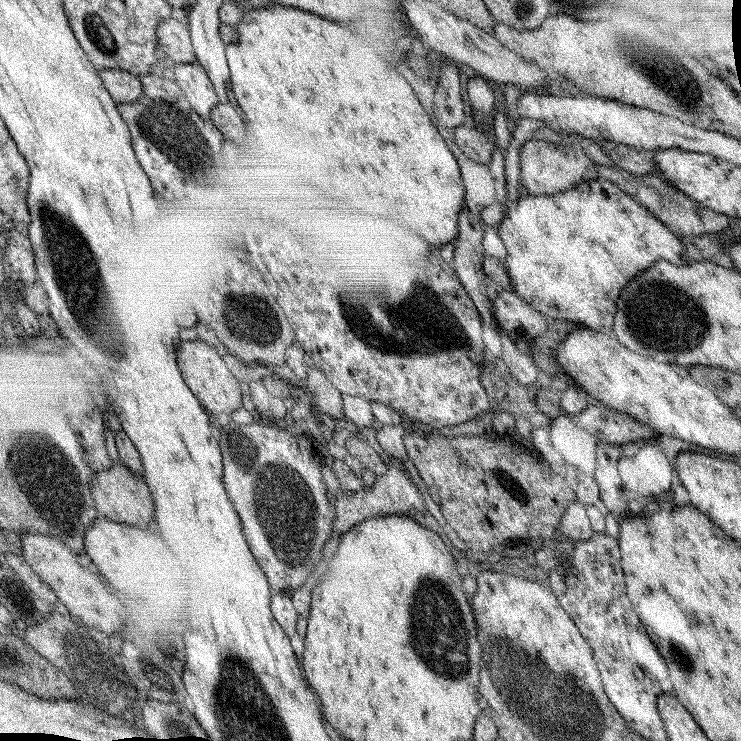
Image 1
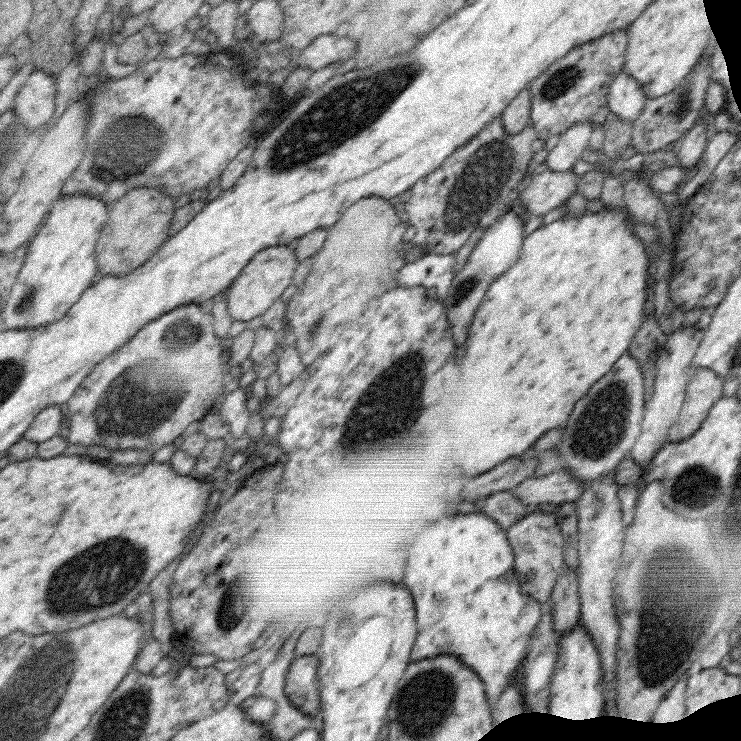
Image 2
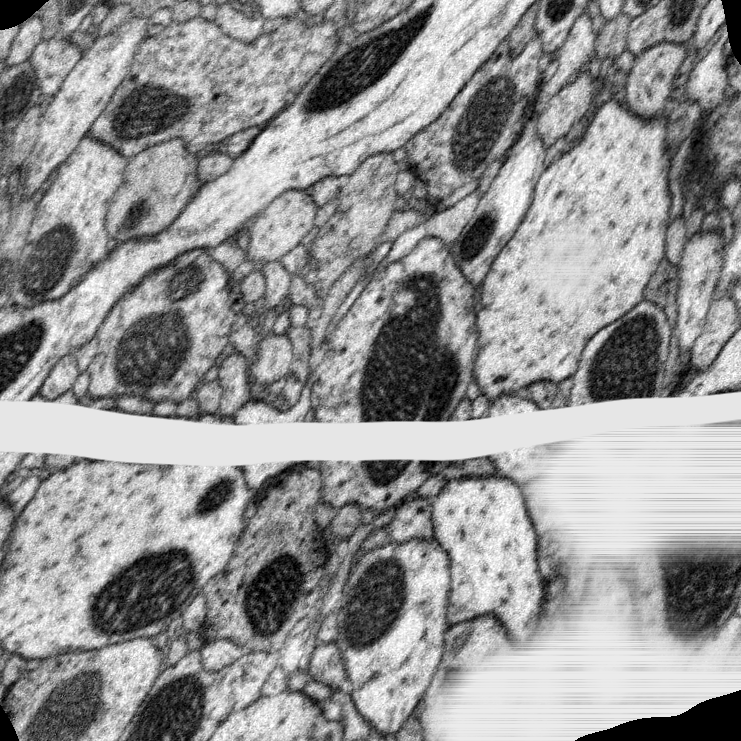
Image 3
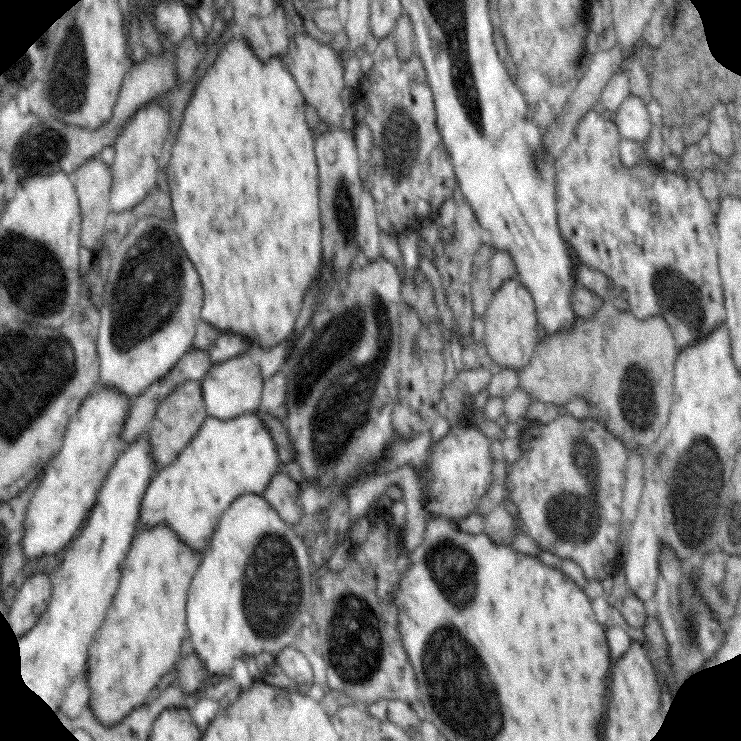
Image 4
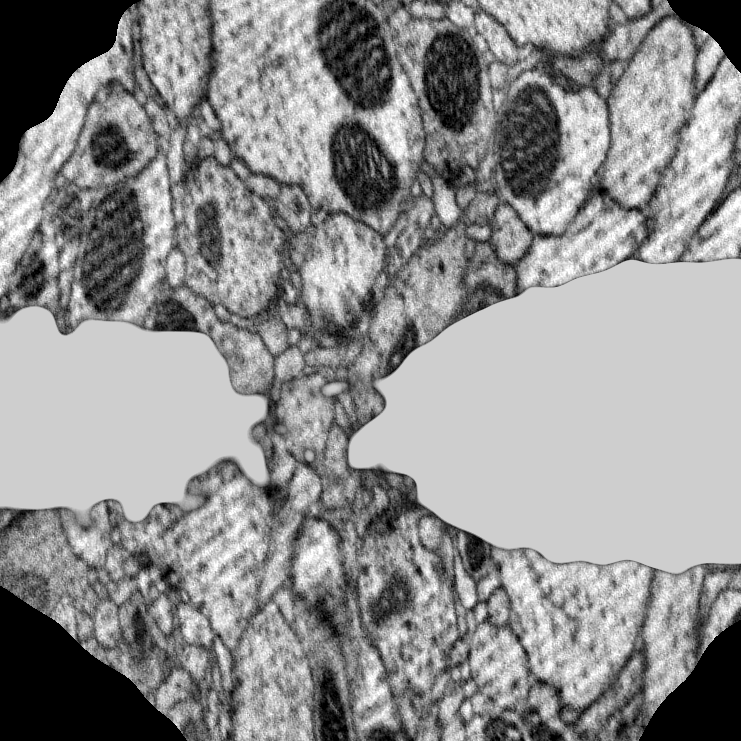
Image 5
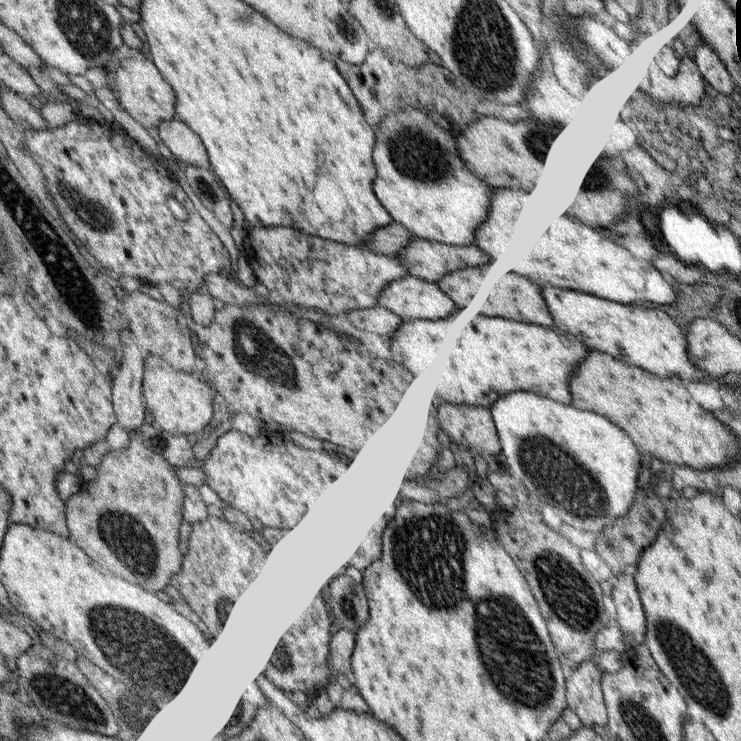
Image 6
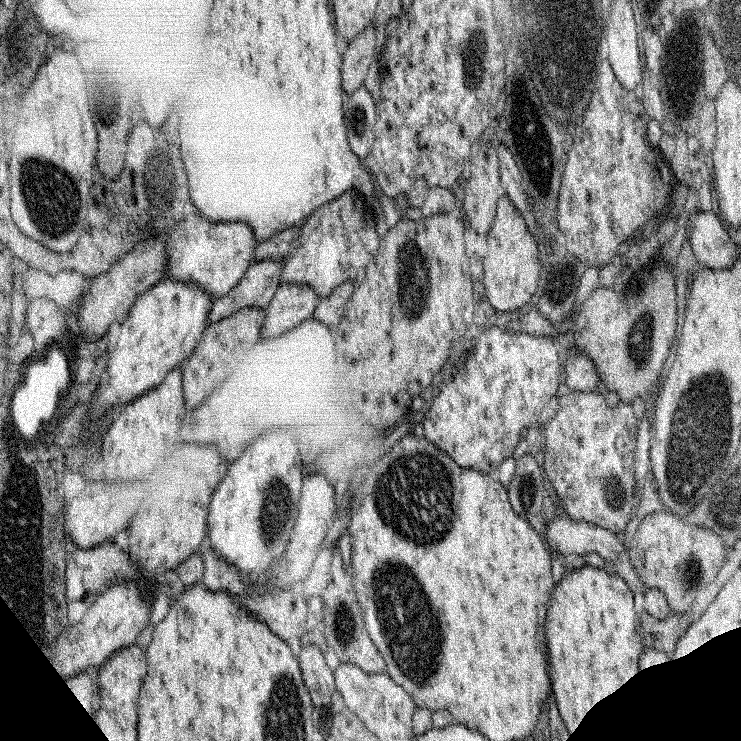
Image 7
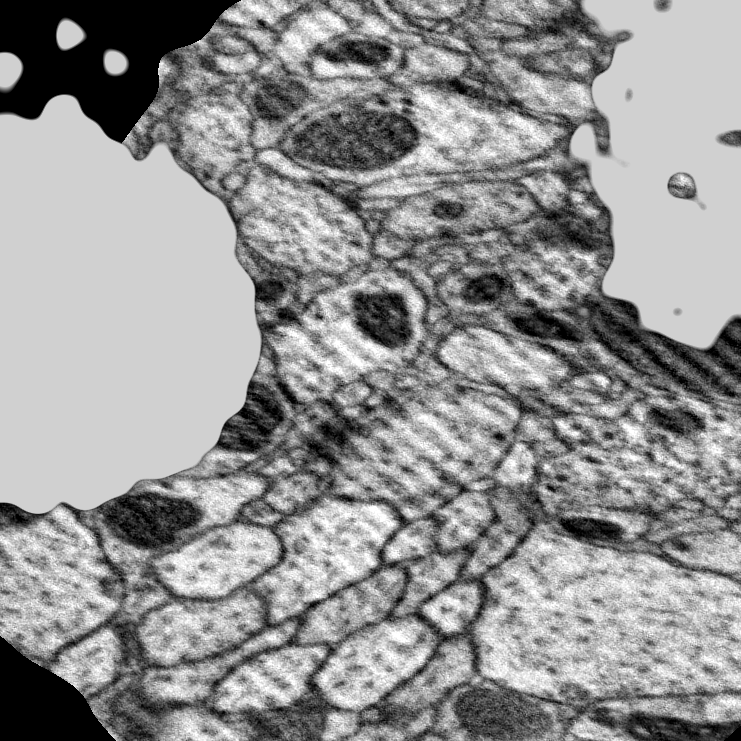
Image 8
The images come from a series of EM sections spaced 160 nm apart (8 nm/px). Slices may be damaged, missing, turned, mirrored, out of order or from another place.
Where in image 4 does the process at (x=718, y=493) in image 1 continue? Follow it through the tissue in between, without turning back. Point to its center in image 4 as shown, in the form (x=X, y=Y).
(x=174, y=739)

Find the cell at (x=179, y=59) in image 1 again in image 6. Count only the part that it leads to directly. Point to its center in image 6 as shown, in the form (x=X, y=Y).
(x=13, y=43)

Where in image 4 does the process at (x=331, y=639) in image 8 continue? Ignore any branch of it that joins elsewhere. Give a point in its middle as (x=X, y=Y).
(x=179, y=417)

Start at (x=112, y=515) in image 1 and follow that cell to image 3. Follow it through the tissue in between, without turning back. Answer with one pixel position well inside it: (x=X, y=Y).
(x=159, y=183)

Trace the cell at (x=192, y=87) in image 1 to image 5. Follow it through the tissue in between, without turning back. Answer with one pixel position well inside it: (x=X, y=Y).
(x=499, y=662)

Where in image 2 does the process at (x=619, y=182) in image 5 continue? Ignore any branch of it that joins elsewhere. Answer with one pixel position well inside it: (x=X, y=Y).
(x=439, y=722)

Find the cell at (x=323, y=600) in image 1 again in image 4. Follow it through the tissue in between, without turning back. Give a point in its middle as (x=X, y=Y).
(x=510, y=661)

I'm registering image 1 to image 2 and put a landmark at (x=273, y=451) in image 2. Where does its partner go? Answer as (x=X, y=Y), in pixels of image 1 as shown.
(x=377, y=408)

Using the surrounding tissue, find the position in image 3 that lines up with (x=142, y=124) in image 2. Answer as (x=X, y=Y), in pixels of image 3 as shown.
(x=148, y=85)

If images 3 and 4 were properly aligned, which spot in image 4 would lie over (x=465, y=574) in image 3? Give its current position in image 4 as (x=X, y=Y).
(x=204, y=508)

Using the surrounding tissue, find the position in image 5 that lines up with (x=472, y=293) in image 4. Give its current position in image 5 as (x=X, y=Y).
(x=341, y=445)

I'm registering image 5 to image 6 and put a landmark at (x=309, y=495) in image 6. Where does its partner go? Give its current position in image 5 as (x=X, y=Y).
(x=341, y=249)

